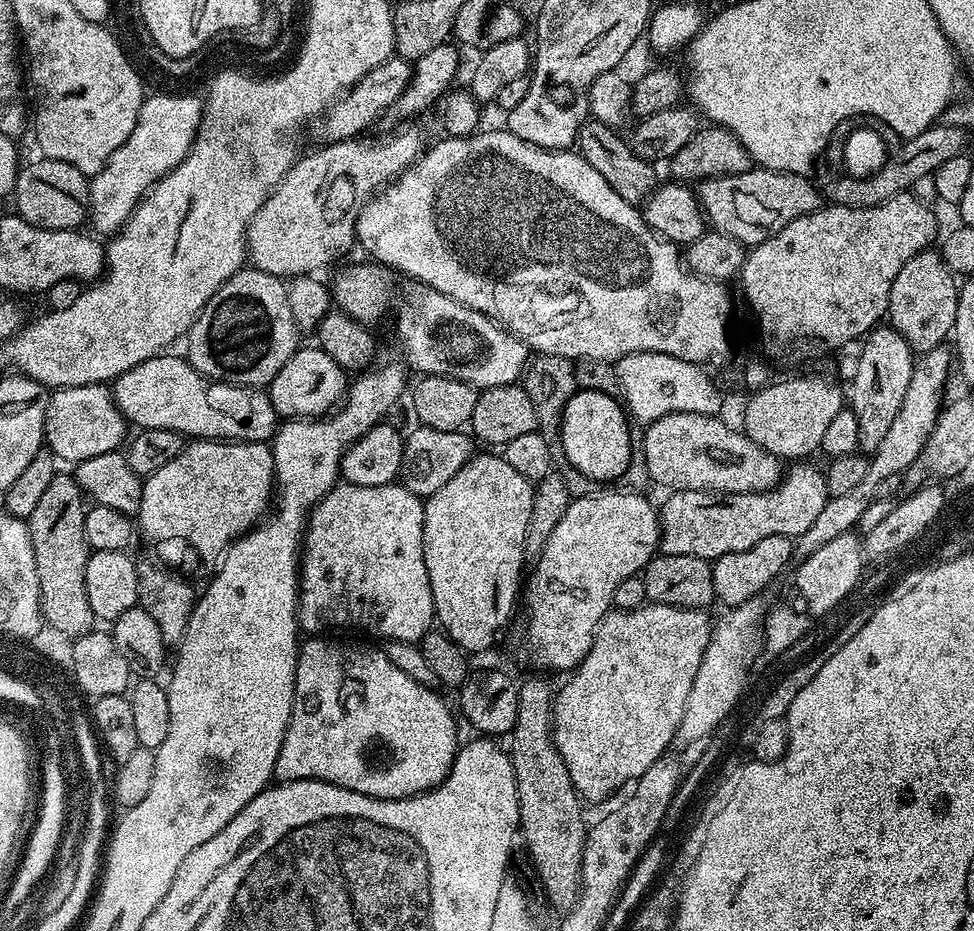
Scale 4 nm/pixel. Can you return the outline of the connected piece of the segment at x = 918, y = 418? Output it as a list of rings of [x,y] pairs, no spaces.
[[[946,344],[926,352],[917,359],[898,418],[890,426],[886,437],[882,438],[878,450],[871,455],[864,481],[848,490],[844,496],[829,495],[826,506],[822,508],[822,514],[818,514],[818,519],[814,521],[814,526],[810,526],[810,530],[806,530],[806,534],[802,534],[795,541],[794,552],[797,557],[803,558],[814,554],[814,550],[826,546],[826,542],[852,532],[859,525],[862,514],[866,514],[866,506],[870,506],[878,498],[876,488],[882,482],[886,482],[886,478],[890,478],[888,472],[894,473],[895,476],[903,475],[920,456],[942,411],[942,394],[951,364],[953,367],[954,354],[951,347]]]

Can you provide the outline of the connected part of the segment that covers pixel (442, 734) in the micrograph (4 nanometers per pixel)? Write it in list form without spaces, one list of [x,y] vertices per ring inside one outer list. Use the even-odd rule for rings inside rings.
[[[320,634],[313,635],[308,638],[308,641],[301,643],[299,645],[296,654],[296,689],[294,690],[294,702],[292,703],[292,717],[288,723],[288,729],[284,735],[284,741],[282,742],[282,750],[278,750],[278,762],[276,763],[276,770],[274,773],[275,779],[280,782],[287,782],[290,780],[321,780],[327,784],[333,784],[334,786],[342,786],[346,790],[354,790],[358,794],[366,794],[367,796],[373,796],[379,800],[401,800],[407,796],[419,796],[422,792],[429,792],[431,788],[438,787],[443,780],[448,777],[449,772],[452,771],[452,763],[456,758],[456,753],[458,751],[458,743],[456,744],[456,720],[457,717],[454,715],[452,717],[452,712],[448,709],[448,704],[439,696],[435,691],[435,687],[420,684],[414,678],[410,678],[410,674],[406,674],[402,670],[398,670],[398,666],[394,666],[394,662],[390,662],[387,651],[381,650],[380,652],[376,648],[371,648],[368,644],[343,644],[340,640],[323,640],[325,637]]]

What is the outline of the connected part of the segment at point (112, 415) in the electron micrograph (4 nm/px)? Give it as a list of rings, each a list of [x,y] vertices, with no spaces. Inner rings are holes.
[[[108,384],[57,388],[49,395],[44,442],[47,451],[51,452],[57,461],[64,463],[65,460],[69,466],[75,466],[86,458],[98,458],[98,454],[115,452],[125,443],[124,428],[126,429],[124,415],[118,410]]]

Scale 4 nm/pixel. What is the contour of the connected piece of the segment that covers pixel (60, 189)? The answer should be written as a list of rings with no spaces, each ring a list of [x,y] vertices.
[[[39,158],[33,164],[25,163],[16,179],[15,215],[39,228],[50,230],[79,229],[85,223],[86,209],[89,207],[89,177],[84,176],[74,166],[66,162]]]

